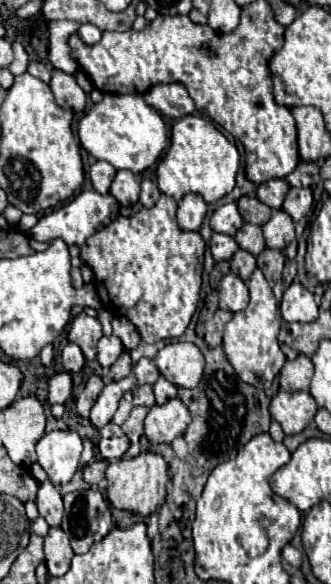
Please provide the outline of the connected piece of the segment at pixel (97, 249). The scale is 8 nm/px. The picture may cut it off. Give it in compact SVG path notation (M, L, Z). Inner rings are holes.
M163 194L155 206L141 208L129 218L119 216L81 246L81 260L95 274L93 284L103 308L133 322L149 344L179 338L201 298L205 242L199 232L181 230L175 212L177 202Z

